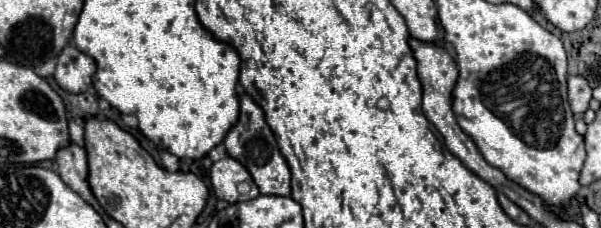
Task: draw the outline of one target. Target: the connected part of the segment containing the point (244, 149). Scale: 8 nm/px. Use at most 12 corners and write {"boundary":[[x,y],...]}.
{"boundary":[[248,94],[228,154],[260,194],[290,196],[290,168]]}

